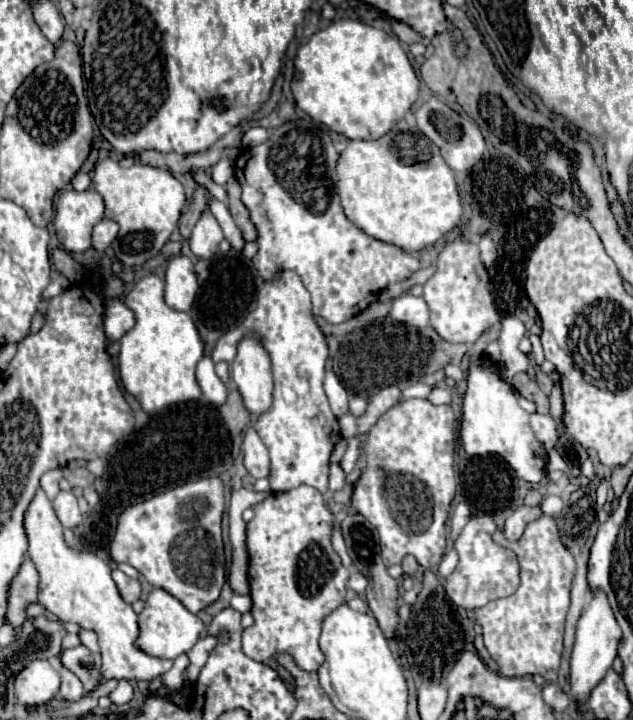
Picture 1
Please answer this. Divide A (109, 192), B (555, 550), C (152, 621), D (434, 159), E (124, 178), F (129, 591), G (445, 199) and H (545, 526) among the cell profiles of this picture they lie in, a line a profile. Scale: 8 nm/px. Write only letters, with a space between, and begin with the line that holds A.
A E
B H
C
D G
F

